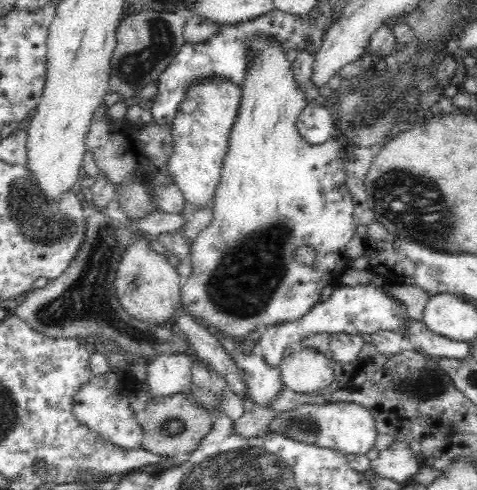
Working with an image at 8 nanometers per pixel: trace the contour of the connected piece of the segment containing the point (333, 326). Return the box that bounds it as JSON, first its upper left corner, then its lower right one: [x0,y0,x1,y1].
[259,284,409,367]

